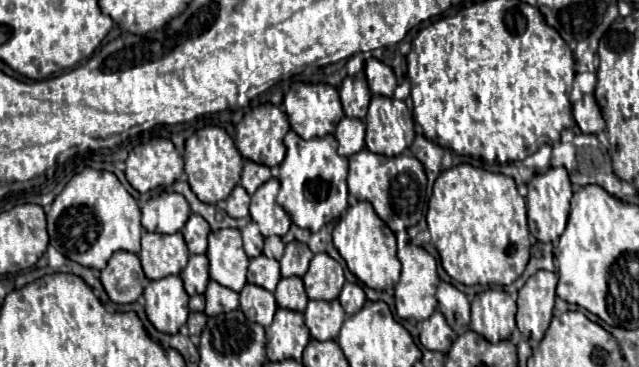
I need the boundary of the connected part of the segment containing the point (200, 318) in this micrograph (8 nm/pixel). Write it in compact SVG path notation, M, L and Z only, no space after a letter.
M190 312L190 316L188 316L190 336L198 338L200 332L202 332L202 328L204 328L204 324L206 324L206 314L204 312Z

